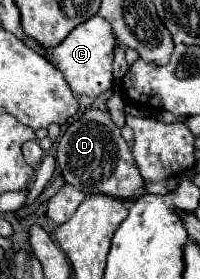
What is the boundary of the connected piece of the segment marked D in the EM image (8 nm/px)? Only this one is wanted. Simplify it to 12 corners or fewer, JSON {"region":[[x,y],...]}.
{"region":[[87,109],[57,145],[65,183],[85,195],[145,193],[121,129]]}

